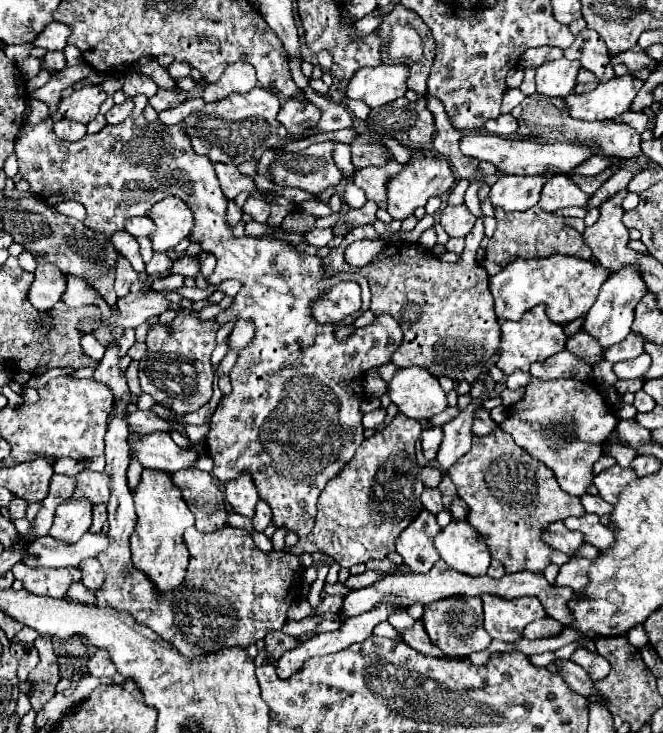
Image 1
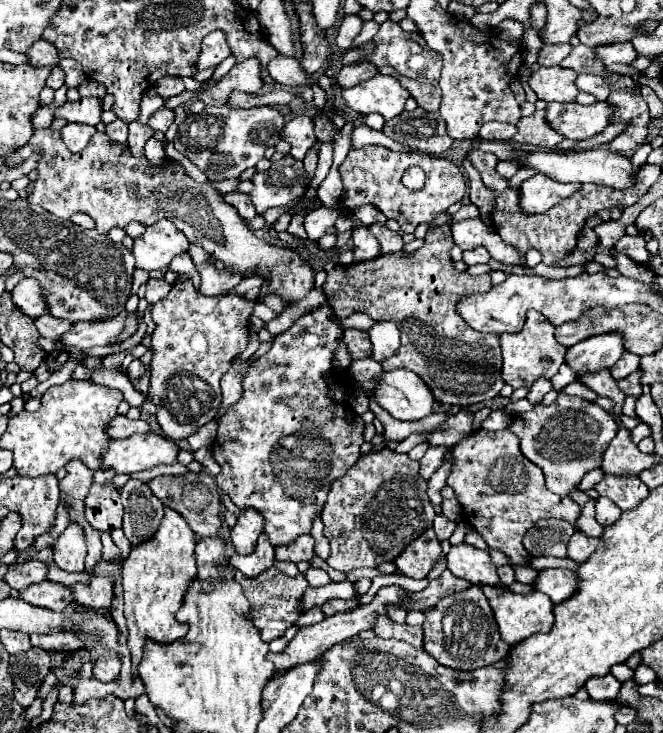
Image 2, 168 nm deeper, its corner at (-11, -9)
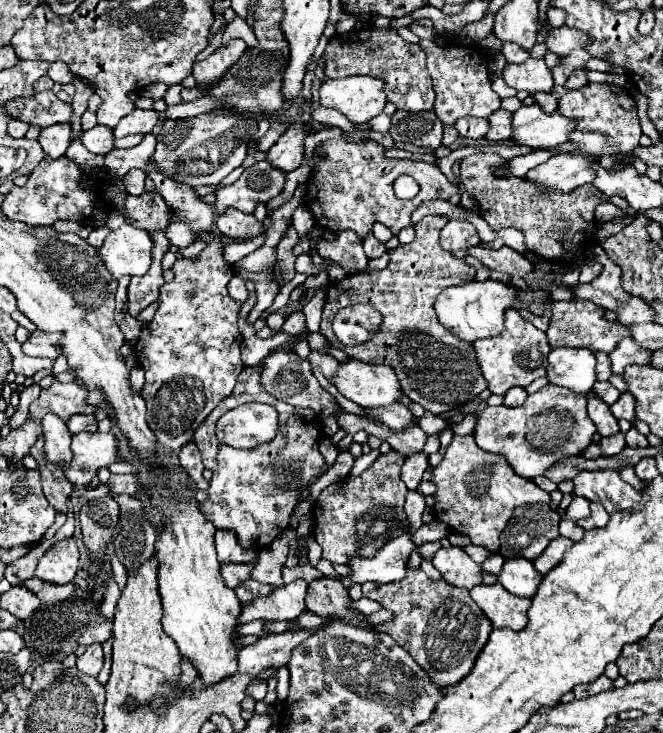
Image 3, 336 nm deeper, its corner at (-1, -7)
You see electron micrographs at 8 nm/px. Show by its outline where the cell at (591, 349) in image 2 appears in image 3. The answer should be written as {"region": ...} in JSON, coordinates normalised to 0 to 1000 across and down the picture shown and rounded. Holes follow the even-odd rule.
{"region":[[[836,475],[827,483],[824,513],[833,524],[851,527],[863,535],[884,538],[896,521],[899,502],[899,480],[884,475]]]}

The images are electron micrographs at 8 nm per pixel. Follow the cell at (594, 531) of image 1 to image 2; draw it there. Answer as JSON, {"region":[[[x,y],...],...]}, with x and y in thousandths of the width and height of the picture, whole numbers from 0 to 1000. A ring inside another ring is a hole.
{"region":[[[869,726],[857,739],[857,761],[869,769],[878,769],[905,748],[905,742],[905,734],[887,734],[884,729]]]}

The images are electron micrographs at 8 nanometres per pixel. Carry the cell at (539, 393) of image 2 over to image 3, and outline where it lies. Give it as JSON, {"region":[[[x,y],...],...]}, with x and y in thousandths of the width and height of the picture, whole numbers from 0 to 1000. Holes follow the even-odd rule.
{"region":[[[769,529],[769,532],[763,535],[760,551],[763,551],[763,554],[787,554],[787,551],[793,548],[793,543],[796,543],[793,529]]]}

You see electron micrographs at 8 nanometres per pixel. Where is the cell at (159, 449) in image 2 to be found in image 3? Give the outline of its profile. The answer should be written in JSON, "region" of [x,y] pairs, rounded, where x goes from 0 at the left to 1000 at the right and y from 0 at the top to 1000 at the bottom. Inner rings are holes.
{"region":[[[121,589],[109,595],[112,625],[100,636],[100,652],[127,663],[148,647],[151,638],[163,638],[178,628],[178,598],[169,589]]]}

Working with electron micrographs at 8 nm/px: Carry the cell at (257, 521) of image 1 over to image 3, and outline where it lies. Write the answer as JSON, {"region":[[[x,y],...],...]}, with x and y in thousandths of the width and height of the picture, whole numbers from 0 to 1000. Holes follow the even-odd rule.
{"region":[[[368,767],[368,769],[338,769],[335,772],[335,789],[338,794],[344,794],[347,802],[356,802],[359,797],[365,797],[368,791],[377,789],[377,780],[383,778],[386,767]]]}

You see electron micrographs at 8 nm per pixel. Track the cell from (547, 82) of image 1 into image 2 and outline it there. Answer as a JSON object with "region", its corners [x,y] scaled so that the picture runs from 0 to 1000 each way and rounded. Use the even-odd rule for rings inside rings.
{"region":[[[814,90],[799,106],[796,117],[808,126],[814,136],[824,139],[866,139],[872,120],[866,115],[869,109],[866,95],[854,95],[848,90],[839,93],[821,93]]]}

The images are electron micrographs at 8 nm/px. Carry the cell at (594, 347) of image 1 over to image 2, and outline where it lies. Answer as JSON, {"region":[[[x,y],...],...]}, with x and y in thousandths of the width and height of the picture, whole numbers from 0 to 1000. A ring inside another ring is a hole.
{"region":[[[905,505],[899,510],[881,510],[875,516],[878,524],[884,524],[890,532],[896,532],[902,540],[911,540],[911,543],[920,543],[926,548],[926,557],[923,557],[923,565],[929,568],[938,568],[938,551],[941,551],[941,535],[929,527],[929,518],[920,513],[917,505]]]}

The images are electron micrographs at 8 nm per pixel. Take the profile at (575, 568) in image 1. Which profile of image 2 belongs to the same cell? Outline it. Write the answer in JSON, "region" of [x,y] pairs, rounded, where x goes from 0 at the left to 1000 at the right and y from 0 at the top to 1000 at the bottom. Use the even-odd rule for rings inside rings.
{"region":[[[824,775],[824,778],[814,778],[802,799],[805,805],[824,810],[836,824],[842,824],[869,808],[872,789],[857,775]]]}

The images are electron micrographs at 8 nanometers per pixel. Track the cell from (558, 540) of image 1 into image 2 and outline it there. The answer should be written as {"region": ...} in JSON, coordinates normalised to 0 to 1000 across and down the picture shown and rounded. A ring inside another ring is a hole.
{"region":[[[811,709],[802,723],[790,729],[790,748],[799,759],[854,759],[854,742],[869,726],[851,709]]]}

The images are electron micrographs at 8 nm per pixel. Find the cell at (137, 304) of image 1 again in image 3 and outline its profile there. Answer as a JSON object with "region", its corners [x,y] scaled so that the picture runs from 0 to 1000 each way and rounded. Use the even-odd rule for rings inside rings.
{"region":[[[51,450],[42,461],[42,467],[33,469],[33,477],[39,486],[69,486],[69,488],[81,491],[94,480],[90,464],[94,464],[94,456]]]}

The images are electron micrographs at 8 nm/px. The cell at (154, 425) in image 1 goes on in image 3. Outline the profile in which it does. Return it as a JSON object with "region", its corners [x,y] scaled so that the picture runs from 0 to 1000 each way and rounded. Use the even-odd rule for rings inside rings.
{"region":[[[115,565],[115,570],[106,570],[103,584],[109,592],[118,589],[148,589],[148,573],[142,565]]]}

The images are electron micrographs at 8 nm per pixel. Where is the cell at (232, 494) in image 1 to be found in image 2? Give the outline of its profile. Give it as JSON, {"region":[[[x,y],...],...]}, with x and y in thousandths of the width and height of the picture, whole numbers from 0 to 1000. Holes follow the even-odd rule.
{"region":[[[383,696],[362,698],[356,718],[347,720],[347,739],[356,750],[356,756],[371,759],[371,756],[383,753],[395,718],[398,718],[398,707],[392,704],[392,698],[383,698]]]}

